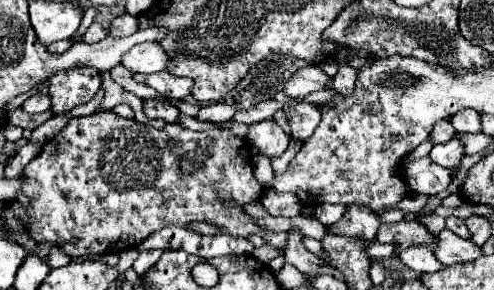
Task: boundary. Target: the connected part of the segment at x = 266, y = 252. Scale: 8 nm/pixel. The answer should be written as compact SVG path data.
M265 244L263 248L255 248L253 250L253 256L257 258L257 260L261 260L261 262L269 262L269 260L273 260L275 256L279 256L279 254L283 254L283 252L279 252L279 250L275 250L273 246L269 246L269 244Z

